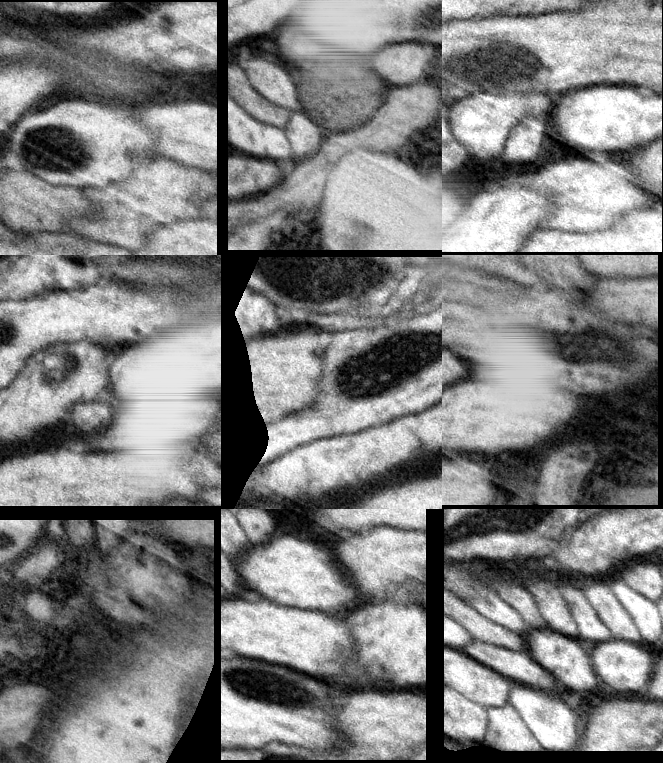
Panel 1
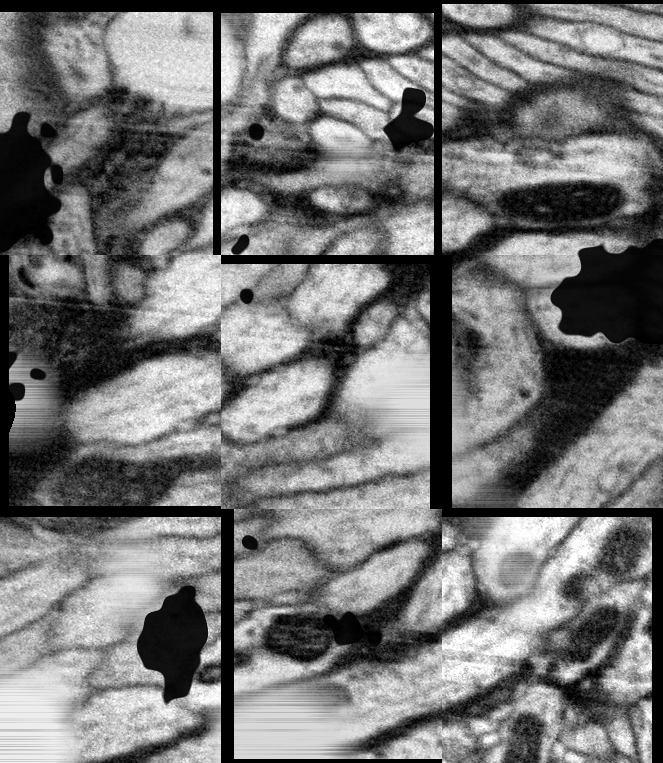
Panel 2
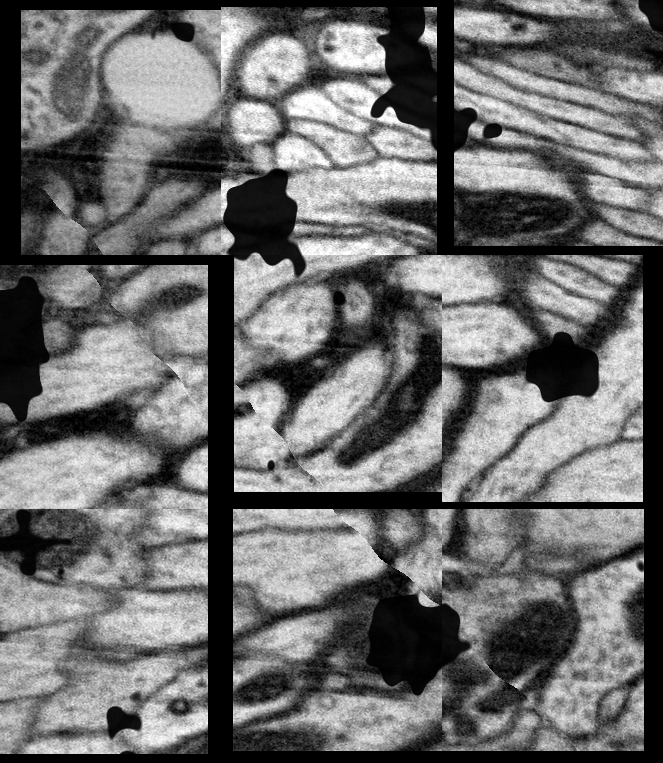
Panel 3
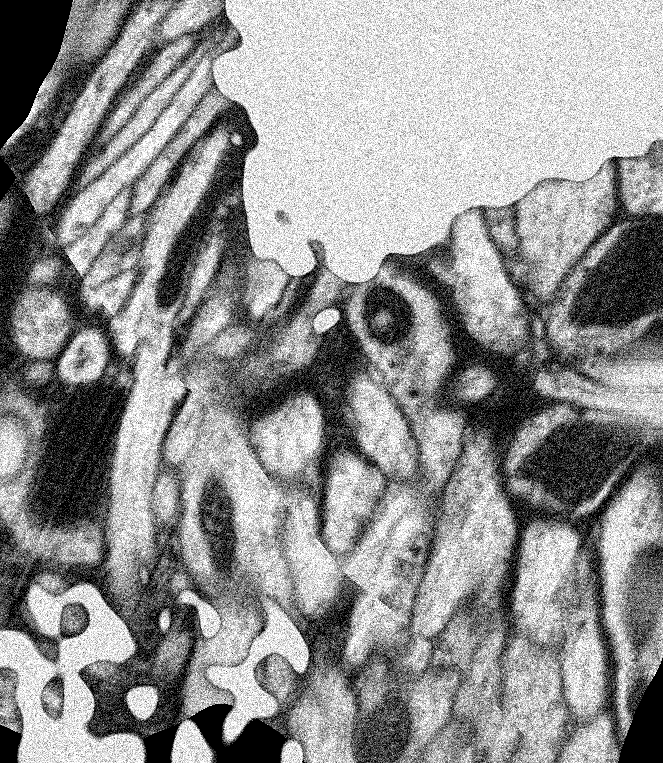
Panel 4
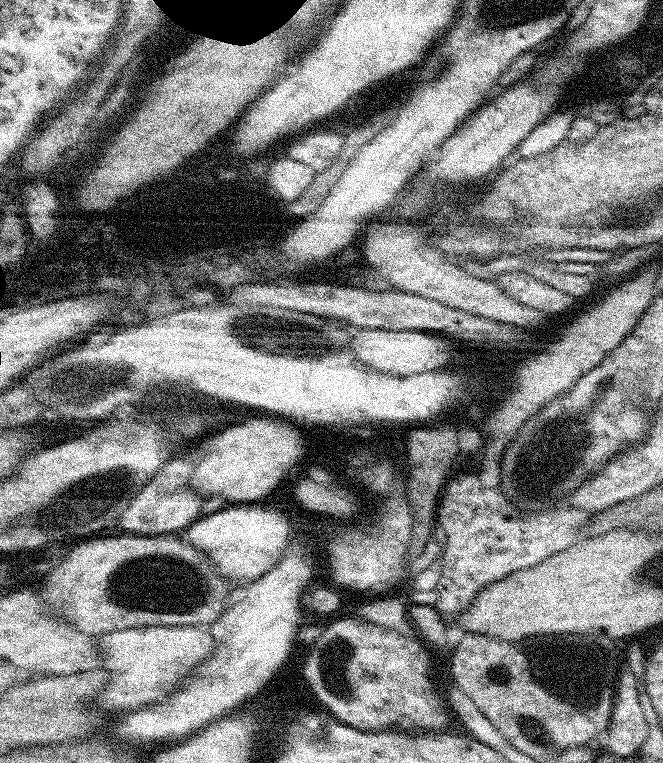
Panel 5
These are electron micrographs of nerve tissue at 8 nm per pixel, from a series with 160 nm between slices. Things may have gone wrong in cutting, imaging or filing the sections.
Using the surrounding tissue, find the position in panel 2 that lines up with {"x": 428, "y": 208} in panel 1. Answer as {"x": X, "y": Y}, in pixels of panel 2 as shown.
{"x": 142, "y": 80}

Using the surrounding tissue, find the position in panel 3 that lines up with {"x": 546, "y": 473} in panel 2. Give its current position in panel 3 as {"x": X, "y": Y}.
{"x": 475, "y": 489}

